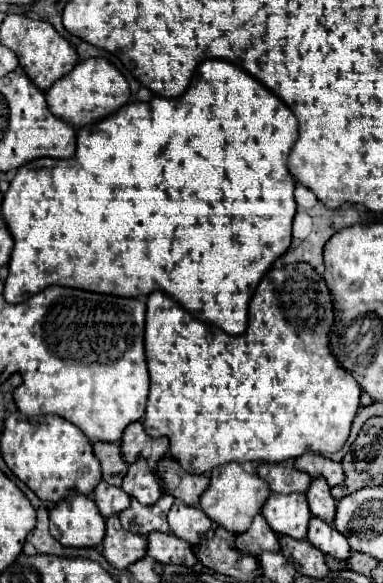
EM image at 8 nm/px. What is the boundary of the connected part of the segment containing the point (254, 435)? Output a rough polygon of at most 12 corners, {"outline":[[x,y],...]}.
{"outline":[[310,263],[226,335],[154,291],[144,429],[188,473],[344,447]]}

